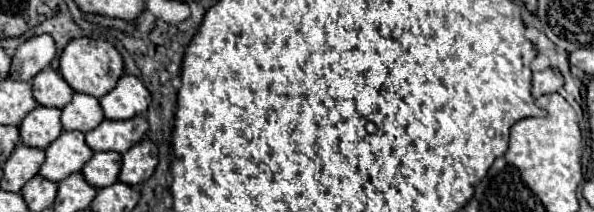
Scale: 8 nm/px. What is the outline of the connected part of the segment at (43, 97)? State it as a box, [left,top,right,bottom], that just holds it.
[32,67,74,109]

